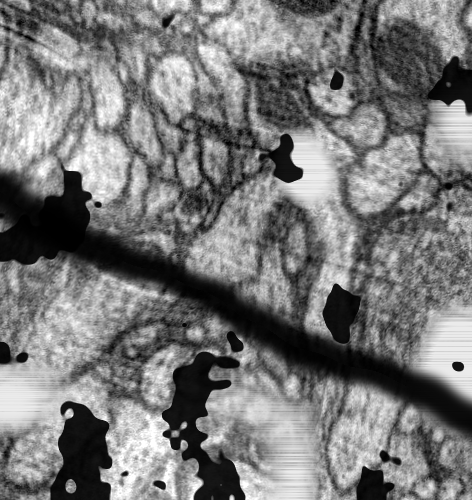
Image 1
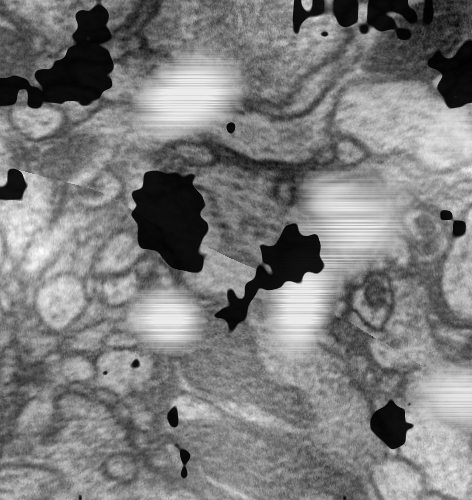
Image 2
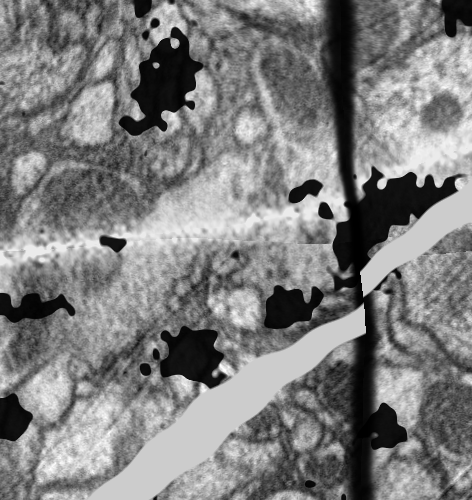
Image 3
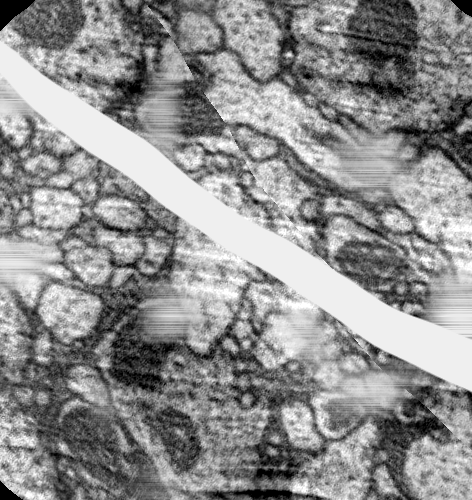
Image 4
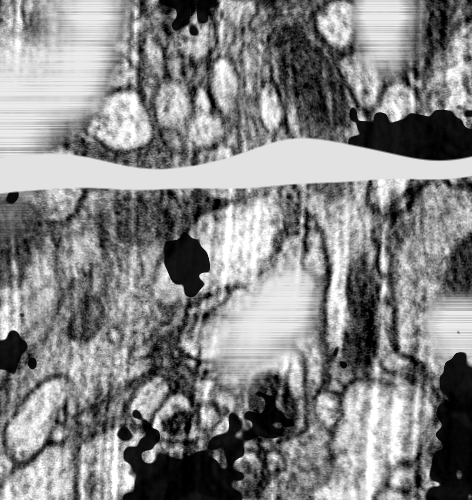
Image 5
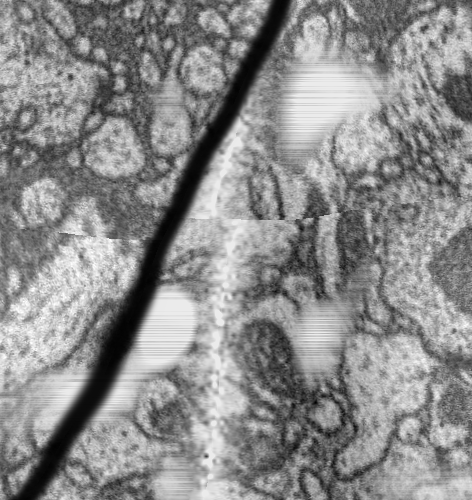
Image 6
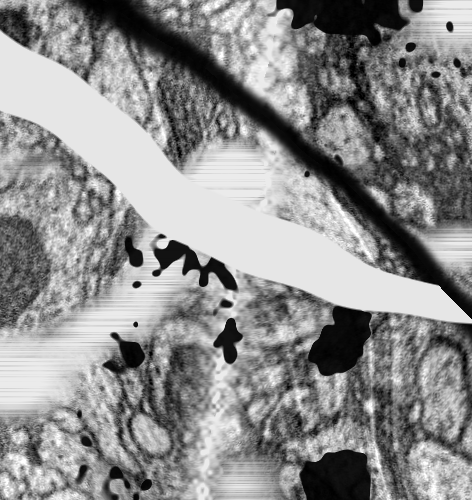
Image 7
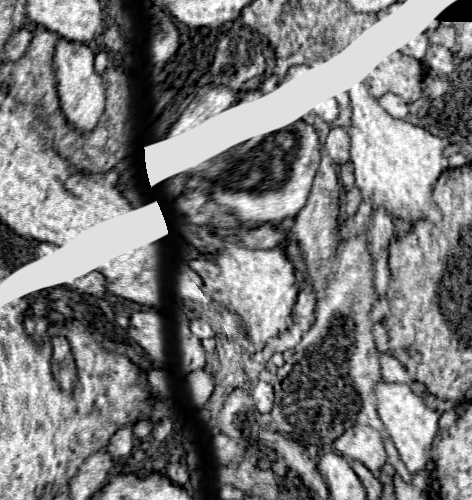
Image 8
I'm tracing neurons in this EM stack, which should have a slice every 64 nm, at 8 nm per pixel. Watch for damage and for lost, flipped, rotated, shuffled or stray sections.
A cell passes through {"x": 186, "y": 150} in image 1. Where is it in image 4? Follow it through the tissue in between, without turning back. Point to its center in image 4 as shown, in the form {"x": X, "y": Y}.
{"x": 129, "y": 246}

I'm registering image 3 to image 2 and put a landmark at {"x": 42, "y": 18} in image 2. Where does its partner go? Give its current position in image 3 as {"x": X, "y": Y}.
{"x": 403, "y": 81}

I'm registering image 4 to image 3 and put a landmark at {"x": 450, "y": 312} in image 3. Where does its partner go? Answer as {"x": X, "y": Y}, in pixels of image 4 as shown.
{"x": 395, "y": 103}

